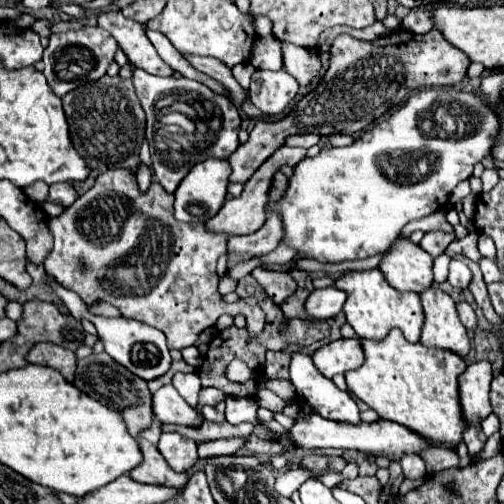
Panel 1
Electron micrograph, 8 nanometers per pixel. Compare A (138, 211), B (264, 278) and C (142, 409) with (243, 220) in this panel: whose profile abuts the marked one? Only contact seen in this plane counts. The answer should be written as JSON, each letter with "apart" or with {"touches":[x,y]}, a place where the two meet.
{"A":{"touches":[214,232]},"B":"apart","C":"apart"}

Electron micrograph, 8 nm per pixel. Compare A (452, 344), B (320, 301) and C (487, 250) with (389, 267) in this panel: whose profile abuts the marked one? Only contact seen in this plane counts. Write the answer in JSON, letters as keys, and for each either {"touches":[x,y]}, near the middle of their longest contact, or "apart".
{"A":{"touches":[426,288]},"B":"apart","C":"apart"}

